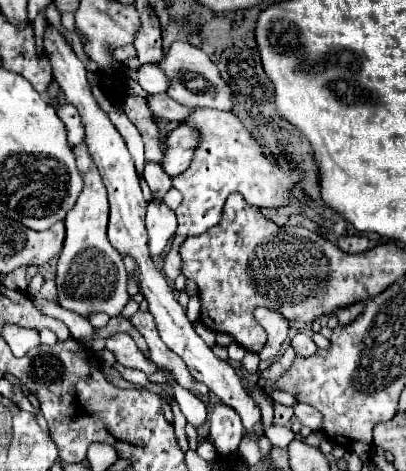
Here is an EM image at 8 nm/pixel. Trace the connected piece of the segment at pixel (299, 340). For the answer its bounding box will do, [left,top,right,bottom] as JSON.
[291,332,317,356]

